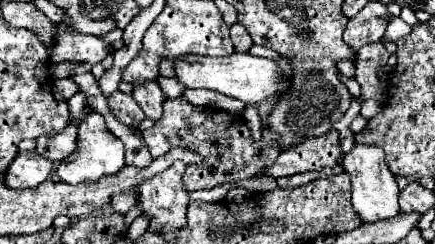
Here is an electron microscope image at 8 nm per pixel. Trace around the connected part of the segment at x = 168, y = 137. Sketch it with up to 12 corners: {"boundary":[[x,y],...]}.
{"boundary":[[165,100],[145,130],[151,154],[187,148],[205,160],[189,192],[257,176],[283,150],[239,114]]}

